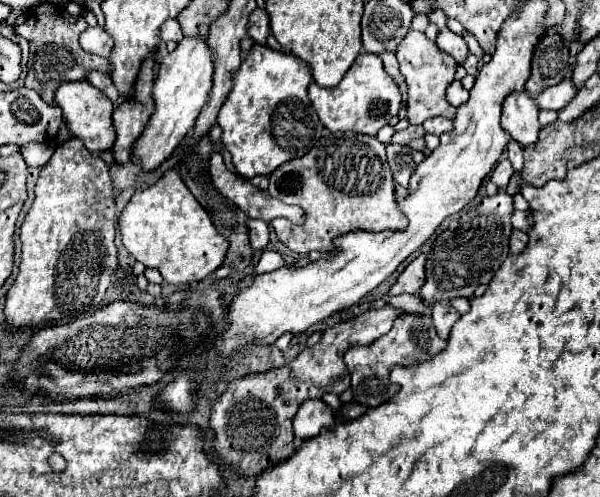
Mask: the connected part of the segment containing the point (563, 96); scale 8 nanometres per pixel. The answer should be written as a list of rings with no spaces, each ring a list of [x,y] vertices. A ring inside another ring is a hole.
[[[565,78],[565,80],[559,82],[557,86],[547,88],[547,90],[537,98],[537,102],[539,102],[539,108],[545,108],[545,110],[561,110],[563,106],[567,106],[567,104],[575,98],[575,94],[577,94],[575,84],[573,84],[569,78]]]

